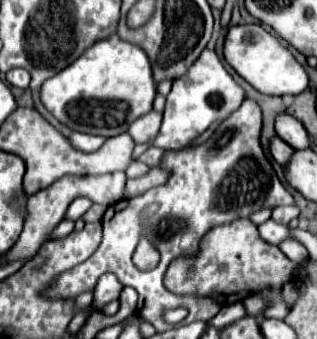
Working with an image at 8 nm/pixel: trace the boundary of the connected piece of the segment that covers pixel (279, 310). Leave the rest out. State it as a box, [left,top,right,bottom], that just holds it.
[259,289,289,319]

